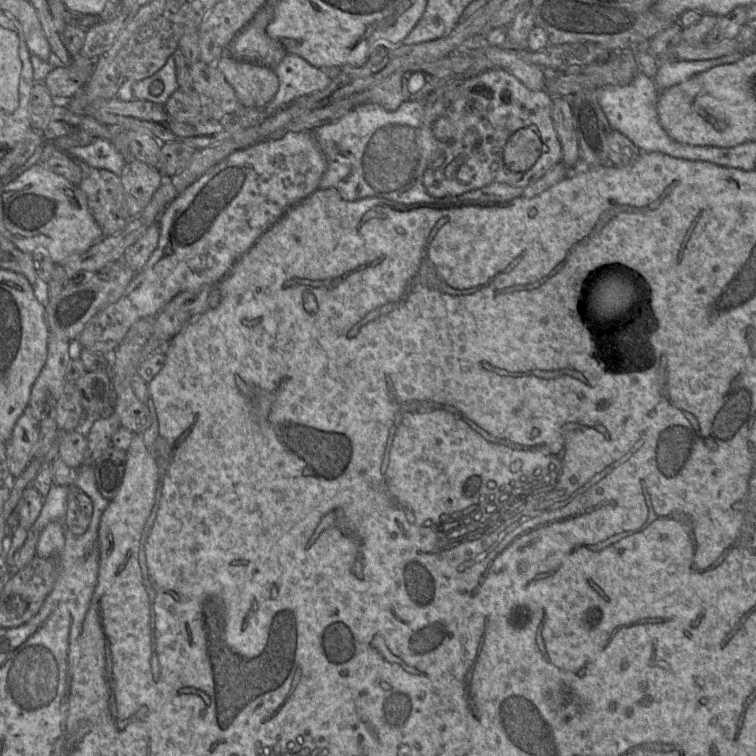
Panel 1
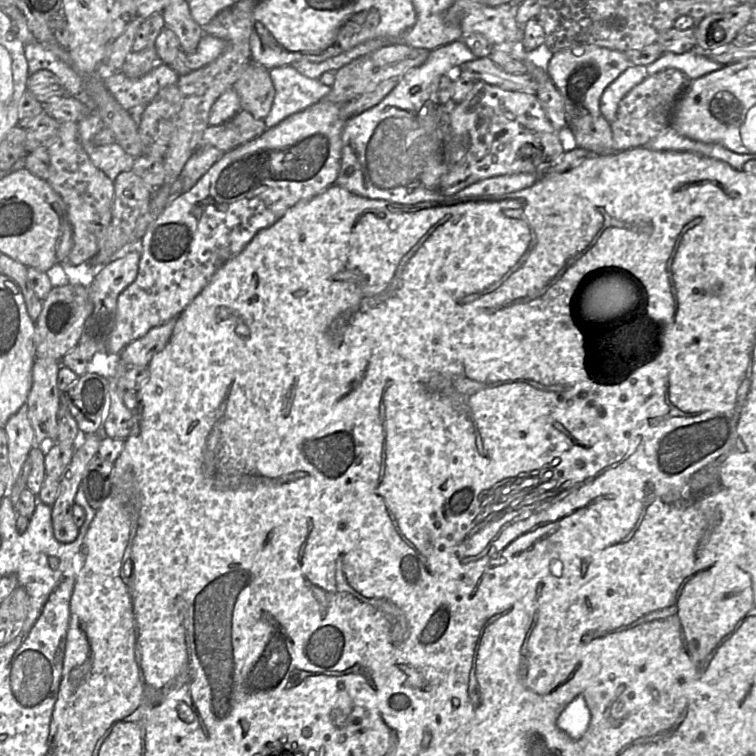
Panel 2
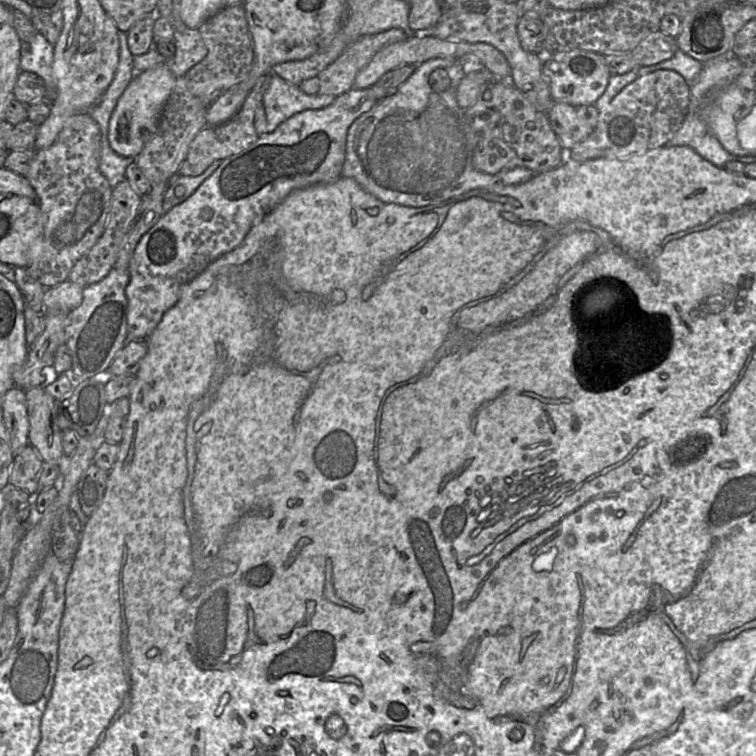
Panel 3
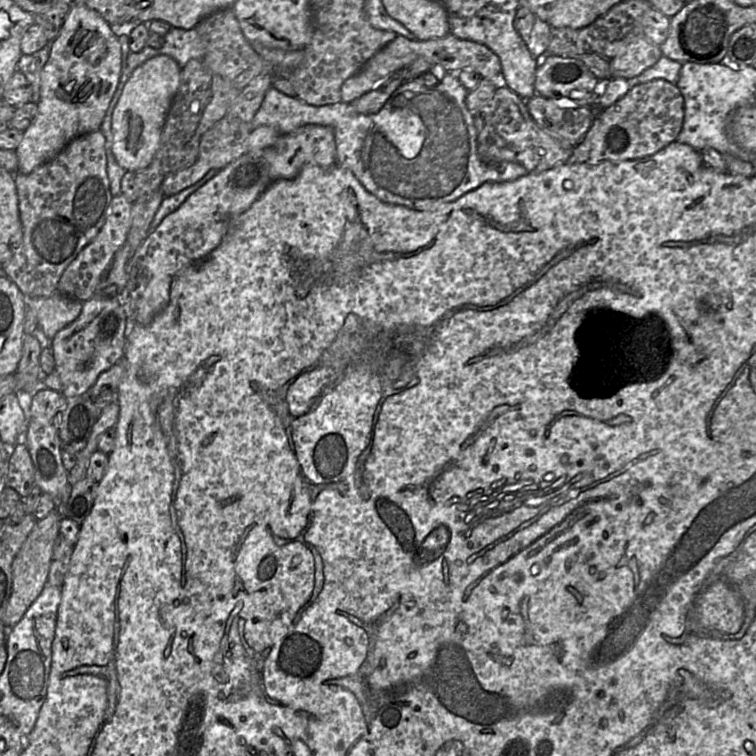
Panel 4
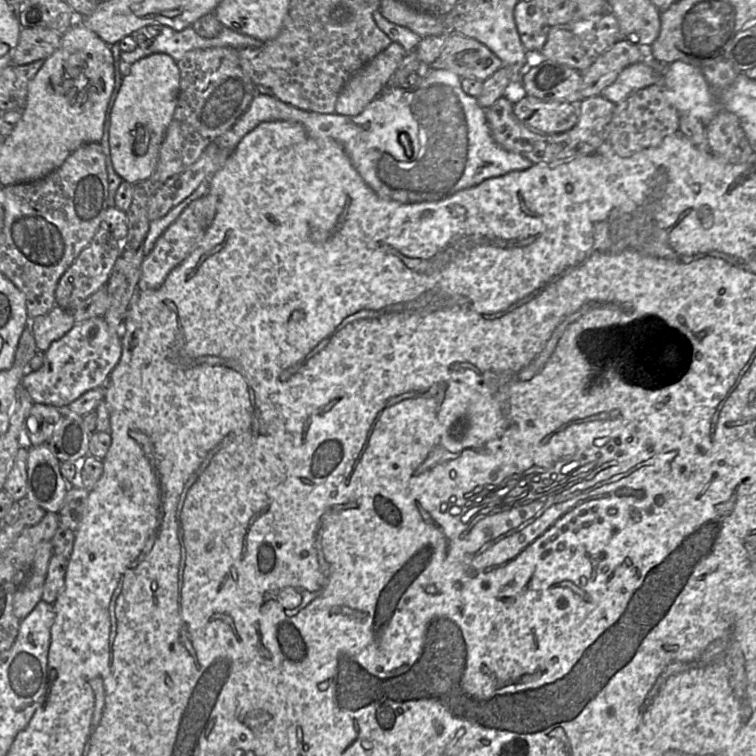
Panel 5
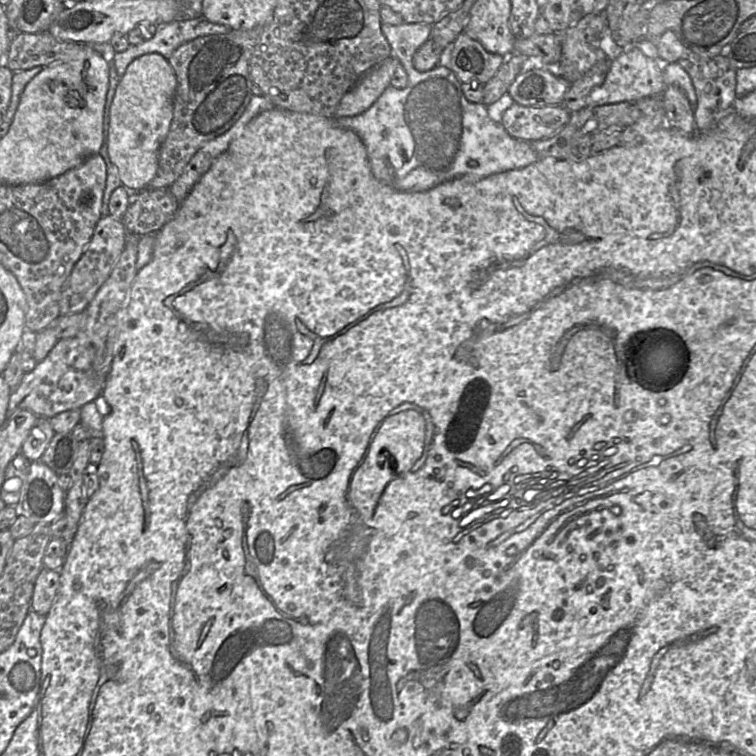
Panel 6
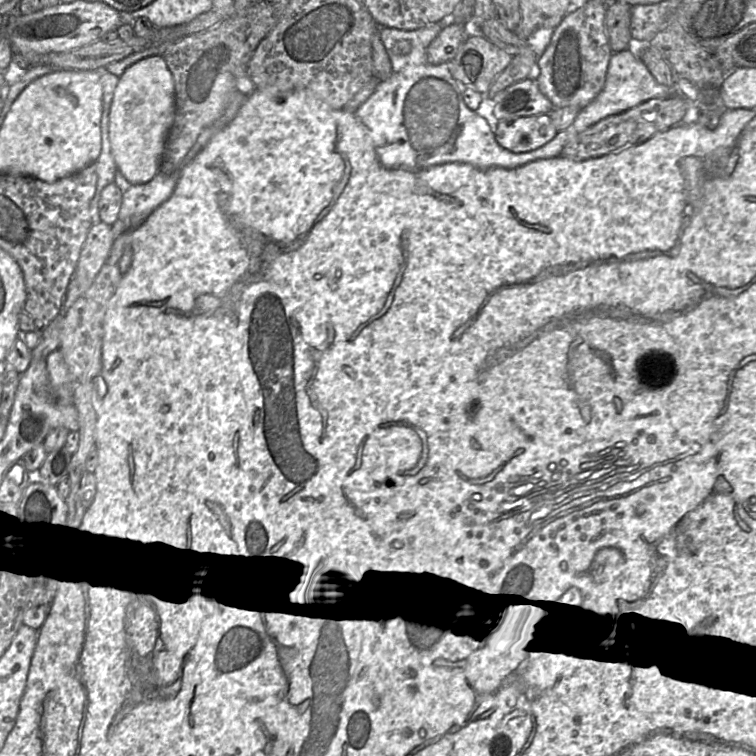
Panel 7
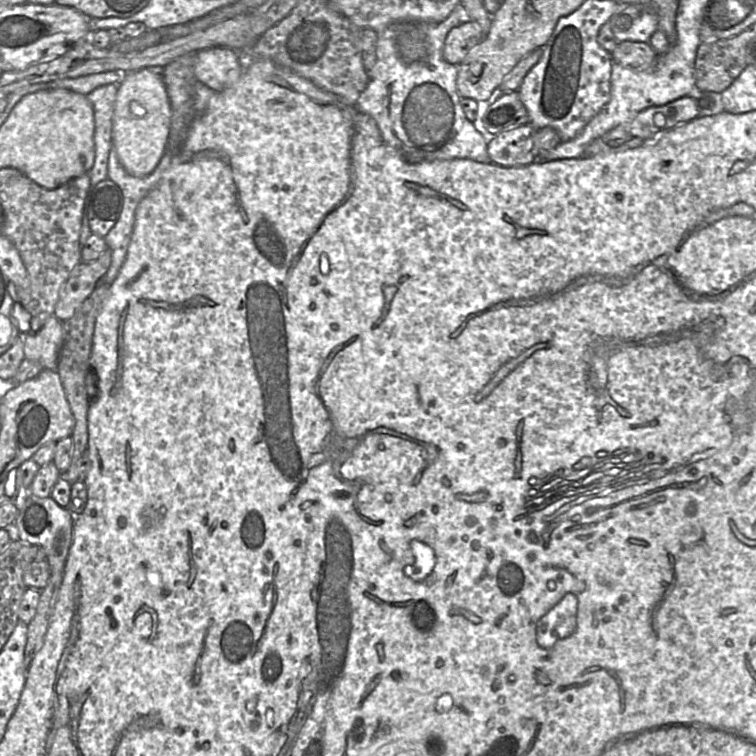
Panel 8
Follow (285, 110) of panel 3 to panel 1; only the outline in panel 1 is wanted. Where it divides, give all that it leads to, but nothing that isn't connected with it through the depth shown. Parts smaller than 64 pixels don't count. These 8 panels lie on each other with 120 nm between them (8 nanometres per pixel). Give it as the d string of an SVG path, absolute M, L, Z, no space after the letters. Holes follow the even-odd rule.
M287 54L273 69L279 80L279 89L273 100L263 109L273 115L302 97L327 88L331 77L300 56Z

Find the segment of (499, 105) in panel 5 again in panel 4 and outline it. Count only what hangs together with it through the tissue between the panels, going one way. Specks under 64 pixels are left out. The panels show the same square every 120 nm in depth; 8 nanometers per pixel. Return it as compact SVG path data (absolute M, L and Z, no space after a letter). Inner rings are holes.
M497 83L492 99L474 112L473 117L477 129L478 152L485 162L517 162L527 169L528 174L535 174L568 163L573 153L574 146L570 146L541 129L531 117L526 100L501 83Z

